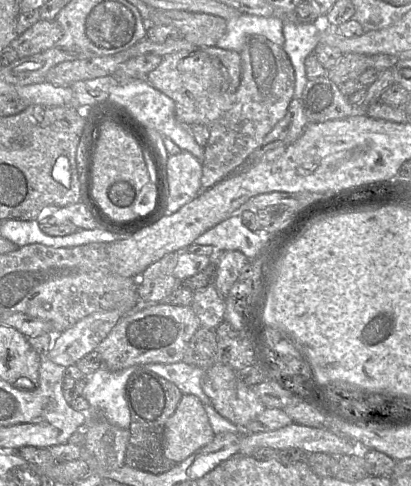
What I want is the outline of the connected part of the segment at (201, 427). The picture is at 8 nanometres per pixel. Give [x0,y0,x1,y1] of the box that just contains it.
[164,394,214,463]

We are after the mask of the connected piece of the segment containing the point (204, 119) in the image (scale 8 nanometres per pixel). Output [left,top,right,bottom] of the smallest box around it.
[147,46,241,127]

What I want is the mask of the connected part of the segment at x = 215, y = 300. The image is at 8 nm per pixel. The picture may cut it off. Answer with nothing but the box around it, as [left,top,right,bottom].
[191,285,225,329]

